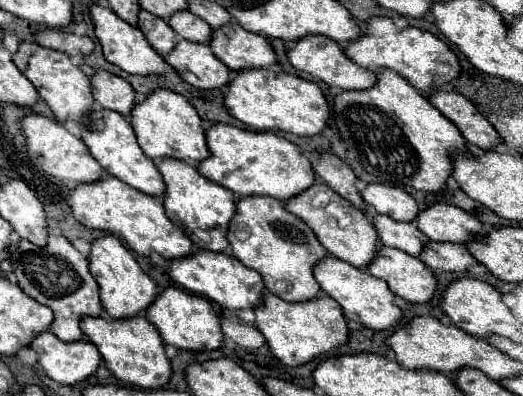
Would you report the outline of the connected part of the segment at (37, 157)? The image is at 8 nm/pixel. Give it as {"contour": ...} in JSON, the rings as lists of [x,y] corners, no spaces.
{"contour":[[[30,114],[22,120],[20,126],[22,126],[26,142],[28,142],[30,162],[36,168],[48,172],[50,176],[56,176],[58,180],[66,180],[70,184],[90,184],[104,176],[104,168],[94,160],[88,146],[80,138],[70,134],[62,124],[50,120],[42,114]]]}

